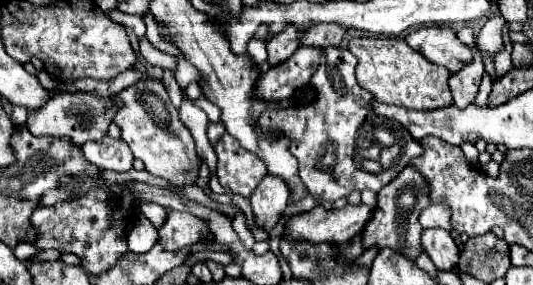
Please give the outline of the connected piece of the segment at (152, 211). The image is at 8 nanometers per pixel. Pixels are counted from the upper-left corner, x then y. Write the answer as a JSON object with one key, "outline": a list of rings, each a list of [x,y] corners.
{"outline":[[[145,203],[143,207],[141,207],[141,213],[159,229],[161,227],[161,221],[167,217],[167,211],[163,209],[163,207],[159,207],[159,205],[153,205],[153,203]]]}

